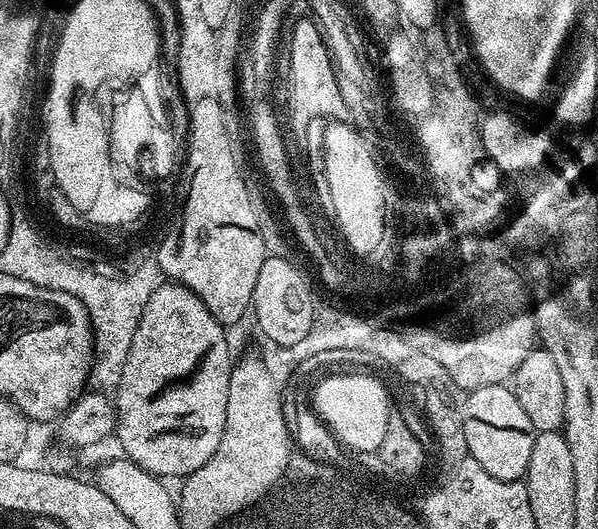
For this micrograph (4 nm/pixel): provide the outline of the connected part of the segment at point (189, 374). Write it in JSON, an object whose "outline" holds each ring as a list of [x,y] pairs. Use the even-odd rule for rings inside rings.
{"outline":[[[160,283],[149,295],[137,332],[126,356],[121,383],[115,390],[116,432],[124,453],[143,470],[160,479],[182,479],[196,473],[212,457],[224,434],[225,409],[228,407],[229,375],[233,355],[229,350],[224,326],[193,295],[178,283]]]}

